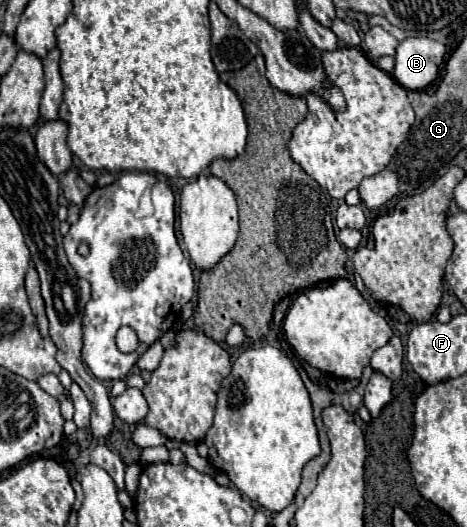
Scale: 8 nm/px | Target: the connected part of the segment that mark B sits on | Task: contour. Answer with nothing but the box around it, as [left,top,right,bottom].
[394,37,446,91]

